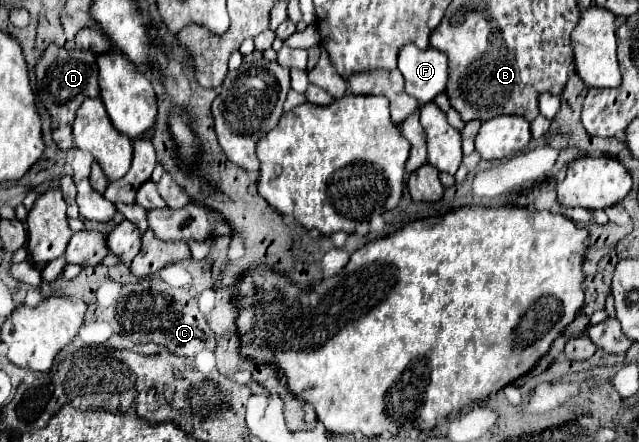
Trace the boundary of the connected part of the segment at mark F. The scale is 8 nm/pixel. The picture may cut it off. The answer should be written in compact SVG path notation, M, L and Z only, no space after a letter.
M404 45L398 53L398 69L404 75L404 89L418 103L428 103L446 89L448 59L442 51Z

